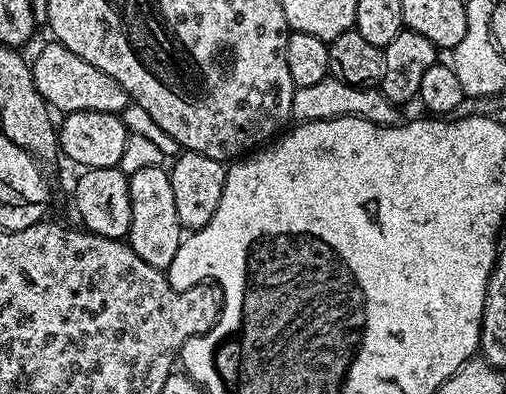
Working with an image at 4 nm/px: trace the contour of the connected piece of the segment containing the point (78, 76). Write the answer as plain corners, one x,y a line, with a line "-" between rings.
49,40
49,43
31,58
31,69
35,88
39,88
39,96
49,103
54,111
61,110
62,115
71,112
107,112
120,115
131,102
129,93
107,72
99,72
95,64
87,64
83,56
75,56
71,48
62,42

